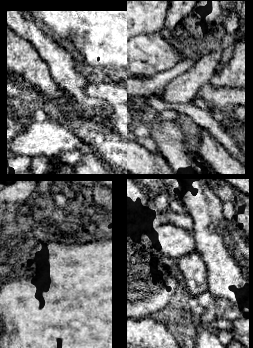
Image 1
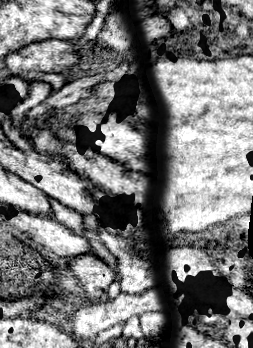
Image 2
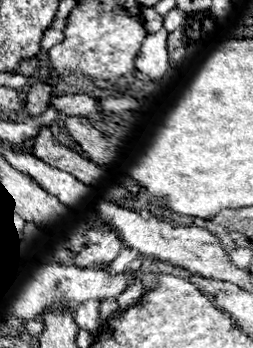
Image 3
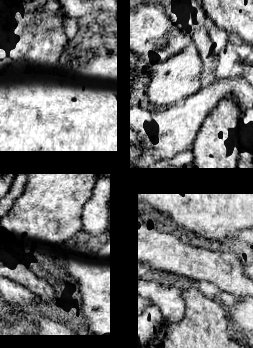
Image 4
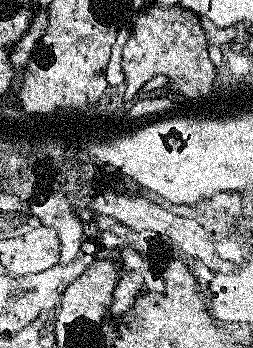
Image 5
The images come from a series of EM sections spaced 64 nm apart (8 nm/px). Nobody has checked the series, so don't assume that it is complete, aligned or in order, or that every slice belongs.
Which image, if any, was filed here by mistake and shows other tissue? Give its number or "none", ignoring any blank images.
none

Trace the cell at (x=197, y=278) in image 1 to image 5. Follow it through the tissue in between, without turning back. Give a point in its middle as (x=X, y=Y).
(x=37, y=251)

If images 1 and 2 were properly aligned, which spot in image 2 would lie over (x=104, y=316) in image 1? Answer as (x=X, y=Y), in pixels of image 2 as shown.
(x=219, y=138)

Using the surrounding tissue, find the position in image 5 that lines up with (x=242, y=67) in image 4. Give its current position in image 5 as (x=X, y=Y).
(x=114, y=242)

